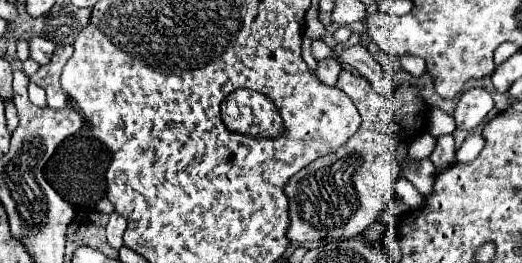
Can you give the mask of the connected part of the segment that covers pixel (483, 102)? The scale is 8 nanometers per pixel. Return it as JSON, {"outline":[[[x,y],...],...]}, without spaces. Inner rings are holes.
{"outline":[[[485,87],[467,89],[461,95],[457,109],[453,113],[457,129],[465,129],[465,131],[475,129],[485,120],[487,114],[493,109],[493,105],[495,105],[493,97]]]}

